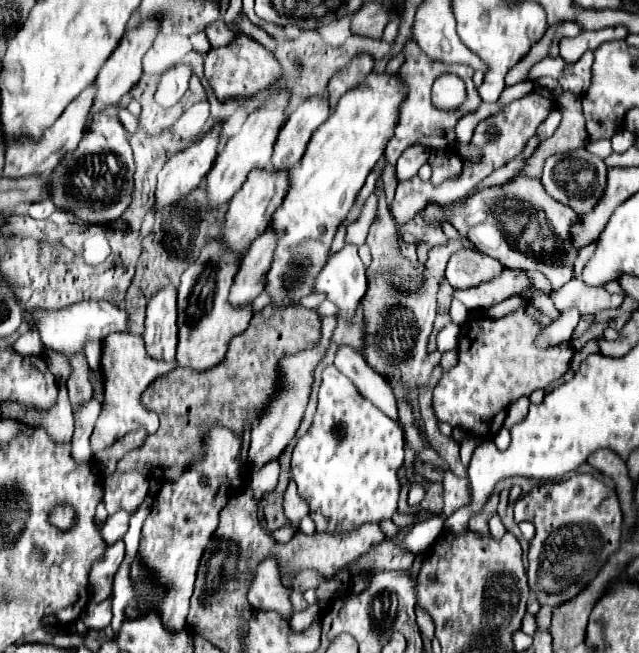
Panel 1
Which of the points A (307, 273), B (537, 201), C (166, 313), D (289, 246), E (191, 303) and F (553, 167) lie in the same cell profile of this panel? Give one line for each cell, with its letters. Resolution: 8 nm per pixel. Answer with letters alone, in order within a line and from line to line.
A D
B
C
E
F

